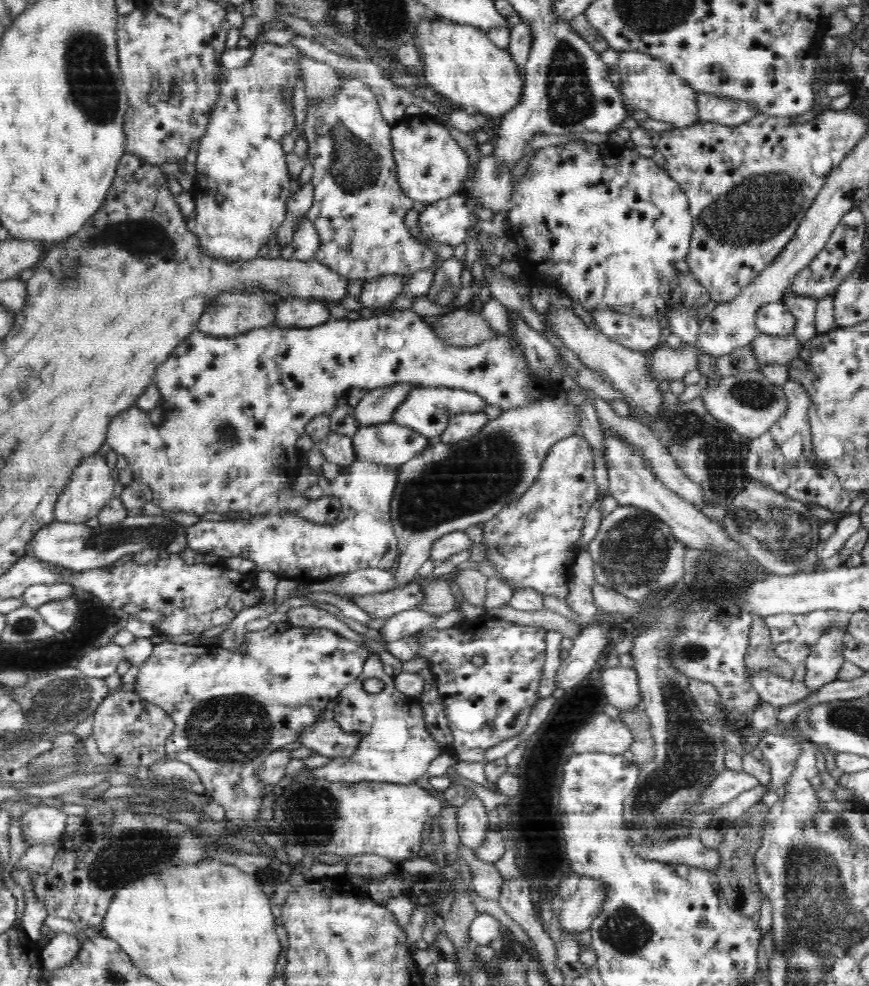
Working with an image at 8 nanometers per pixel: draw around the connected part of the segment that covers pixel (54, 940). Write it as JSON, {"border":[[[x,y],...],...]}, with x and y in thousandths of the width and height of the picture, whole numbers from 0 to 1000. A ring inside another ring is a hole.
{"border":[[[61,945],[47,962],[48,980],[55,984],[71,982],[85,974],[90,967],[90,953],[75,945]]]}

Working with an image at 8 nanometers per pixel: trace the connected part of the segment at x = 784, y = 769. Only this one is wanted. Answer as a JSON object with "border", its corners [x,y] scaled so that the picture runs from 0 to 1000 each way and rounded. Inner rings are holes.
{"border":[[[910,742],[902,746],[886,745],[872,751],[872,761],[877,769],[887,778],[887,790],[881,795],[881,805],[893,804],[903,797],[914,781],[919,765],[919,755],[915,755]]]}

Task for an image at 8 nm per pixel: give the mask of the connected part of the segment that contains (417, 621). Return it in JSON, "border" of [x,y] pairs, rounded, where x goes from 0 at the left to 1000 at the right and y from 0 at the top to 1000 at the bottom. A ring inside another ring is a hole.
{"border":[[[470,618],[446,627],[437,638],[442,649],[449,651],[474,645],[490,634],[499,633],[507,625],[483,618]]]}

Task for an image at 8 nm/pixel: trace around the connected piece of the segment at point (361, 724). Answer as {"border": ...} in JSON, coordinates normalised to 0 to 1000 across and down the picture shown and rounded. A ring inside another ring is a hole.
{"border":[[[426,663],[423,669],[418,673],[417,682],[412,685],[412,688],[399,694],[386,710],[388,714],[383,720],[384,730],[398,742],[417,743],[417,748],[414,748],[410,763],[403,769],[391,767],[391,769],[384,769],[377,777],[359,781],[358,786],[364,791],[376,791],[380,794],[456,793],[456,795],[470,796],[470,793],[486,789],[491,784],[495,773],[506,765],[504,755],[490,740],[486,717],[481,714],[481,707],[467,706],[464,702],[456,700],[452,687],[441,681],[441,670],[437,666]],[[423,688],[435,688],[435,690],[442,692],[442,698],[438,702],[423,703],[419,700],[417,694]]]}

